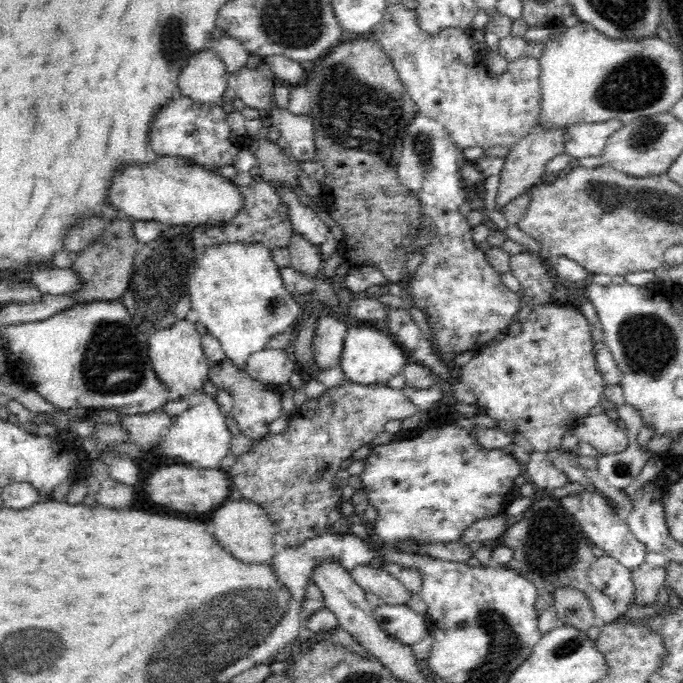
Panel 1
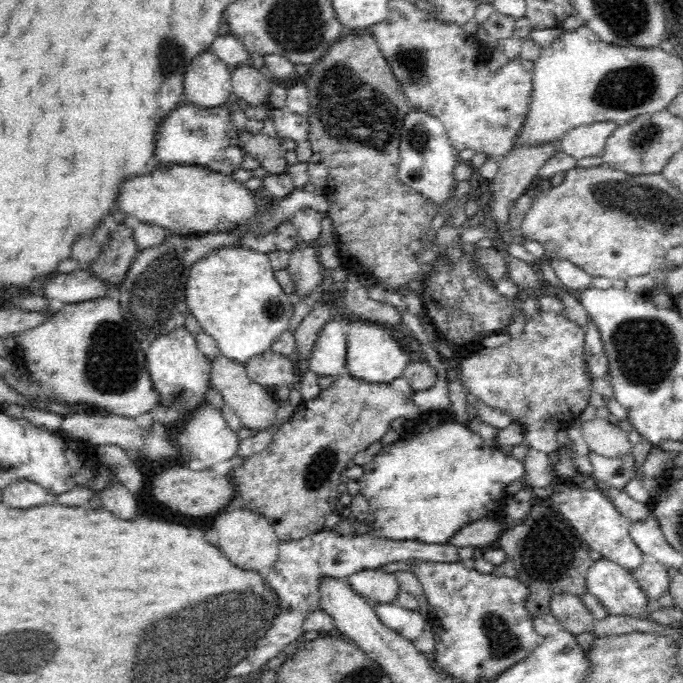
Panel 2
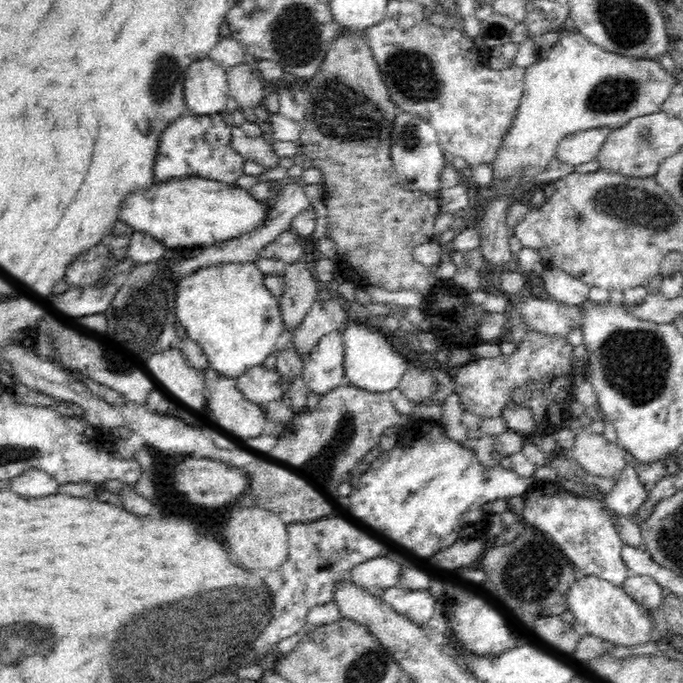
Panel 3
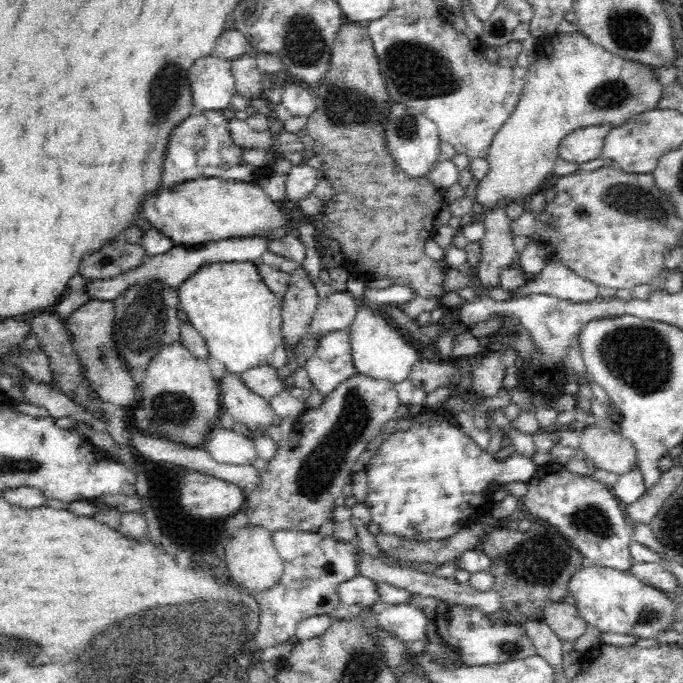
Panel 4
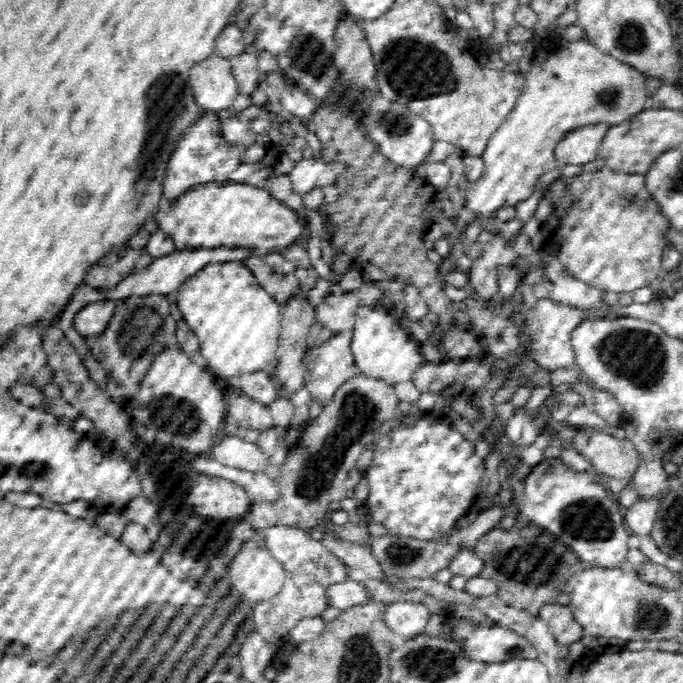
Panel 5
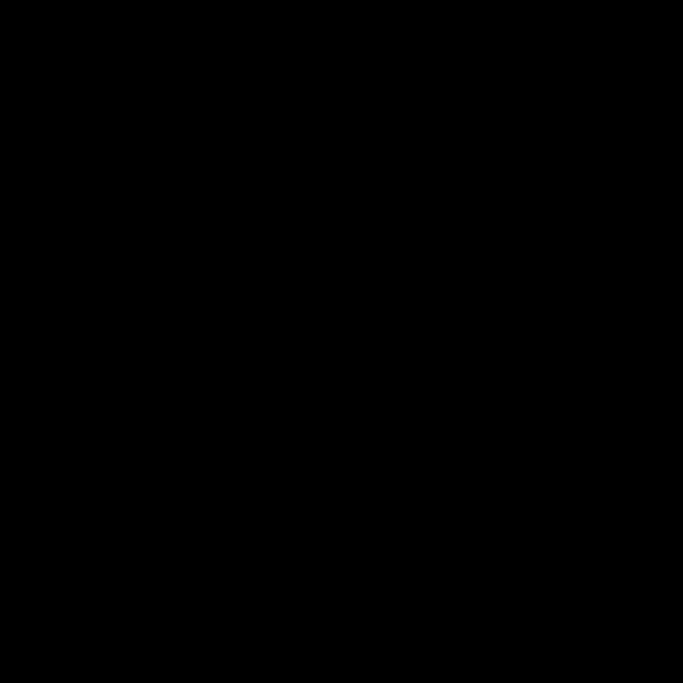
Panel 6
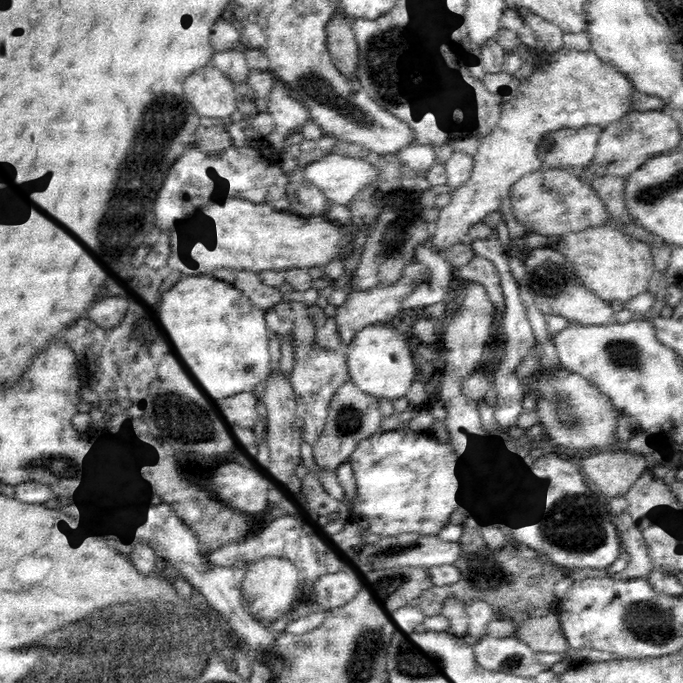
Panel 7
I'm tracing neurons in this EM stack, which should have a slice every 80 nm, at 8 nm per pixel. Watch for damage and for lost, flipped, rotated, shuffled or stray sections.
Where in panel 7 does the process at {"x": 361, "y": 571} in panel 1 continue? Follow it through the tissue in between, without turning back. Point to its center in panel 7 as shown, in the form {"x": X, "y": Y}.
{"x": 333, "y": 591}

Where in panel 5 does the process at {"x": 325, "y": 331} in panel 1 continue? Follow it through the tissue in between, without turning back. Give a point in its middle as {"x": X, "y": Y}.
{"x": 332, "y": 364}

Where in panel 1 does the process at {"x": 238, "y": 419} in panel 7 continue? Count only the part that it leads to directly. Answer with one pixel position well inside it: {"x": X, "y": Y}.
{"x": 268, "y": 366}

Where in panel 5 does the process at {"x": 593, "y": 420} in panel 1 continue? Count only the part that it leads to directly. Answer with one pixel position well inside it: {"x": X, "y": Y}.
{"x": 611, "y": 456}

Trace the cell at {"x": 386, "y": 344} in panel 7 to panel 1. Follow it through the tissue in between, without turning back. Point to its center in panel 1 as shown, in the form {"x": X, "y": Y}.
{"x": 370, "y": 358}

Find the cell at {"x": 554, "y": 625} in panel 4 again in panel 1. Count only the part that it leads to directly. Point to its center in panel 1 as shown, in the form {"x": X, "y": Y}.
{"x": 573, "y": 607}

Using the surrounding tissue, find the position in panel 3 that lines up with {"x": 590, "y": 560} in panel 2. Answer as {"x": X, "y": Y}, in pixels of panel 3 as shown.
{"x": 580, "y": 575}

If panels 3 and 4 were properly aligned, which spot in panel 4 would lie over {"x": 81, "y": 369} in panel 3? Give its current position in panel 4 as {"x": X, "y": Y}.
{"x": 71, "y": 383}

